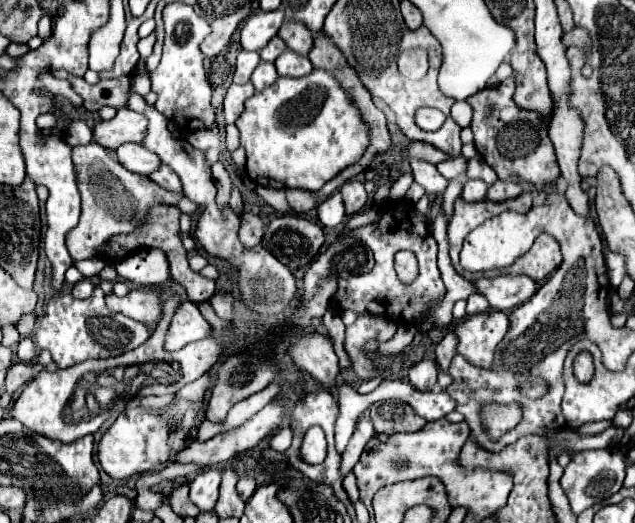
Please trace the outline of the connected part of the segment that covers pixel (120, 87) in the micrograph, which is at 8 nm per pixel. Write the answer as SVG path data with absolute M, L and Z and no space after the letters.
M54 71L54 77L68 79L72 83L72 89L84 99L84 108L88 111L98 111L103 106L110 106L118 109L126 103L130 93L130 81L132 77L118 77L118 79L102 79L91 85L84 79L70 77L68 73Z

